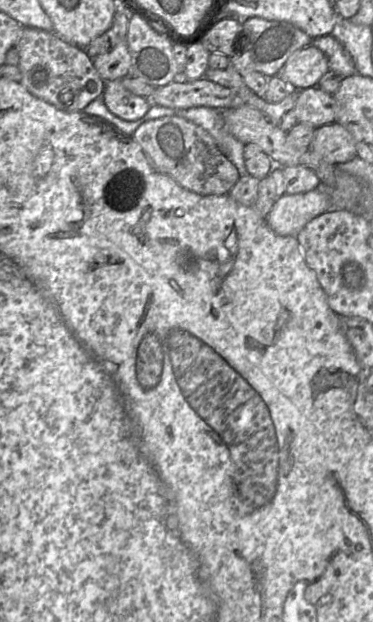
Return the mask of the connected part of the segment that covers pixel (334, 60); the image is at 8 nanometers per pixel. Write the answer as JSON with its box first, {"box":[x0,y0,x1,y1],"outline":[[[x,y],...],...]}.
{"box":[311,34,357,78],"outline":[[[331,34],[312,39],[311,45],[317,47],[326,55],[329,69],[333,73],[343,78],[357,73],[352,57]]]}

